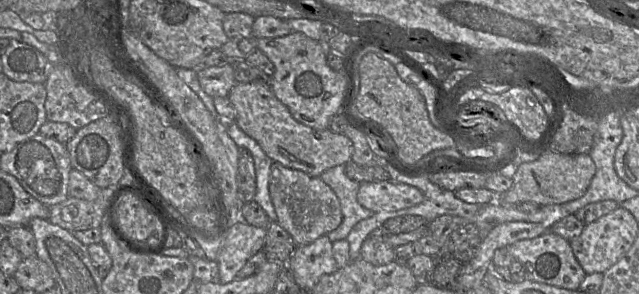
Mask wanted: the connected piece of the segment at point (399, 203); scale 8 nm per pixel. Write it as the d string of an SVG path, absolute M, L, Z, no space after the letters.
M389 180L361 183L357 200L366 209L377 213L416 206L422 203L424 195L416 187Z

